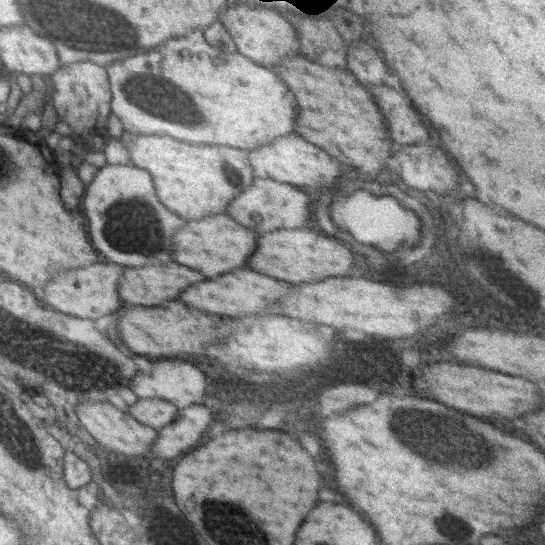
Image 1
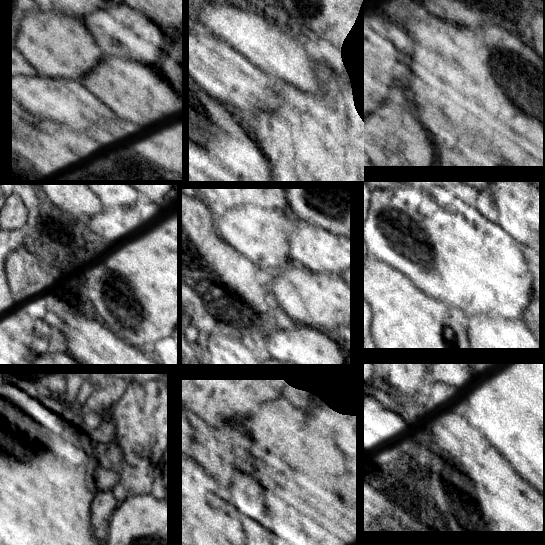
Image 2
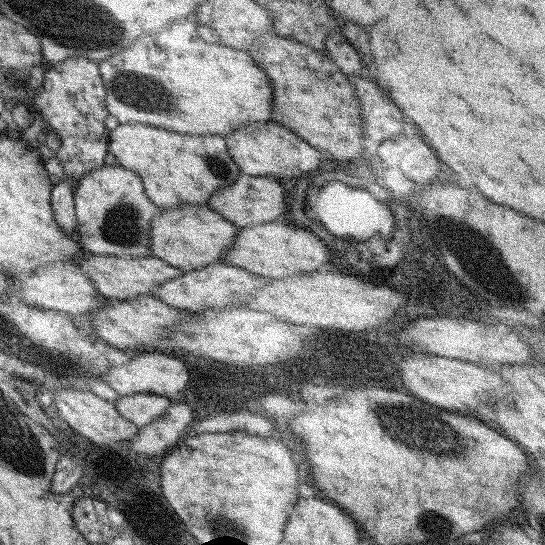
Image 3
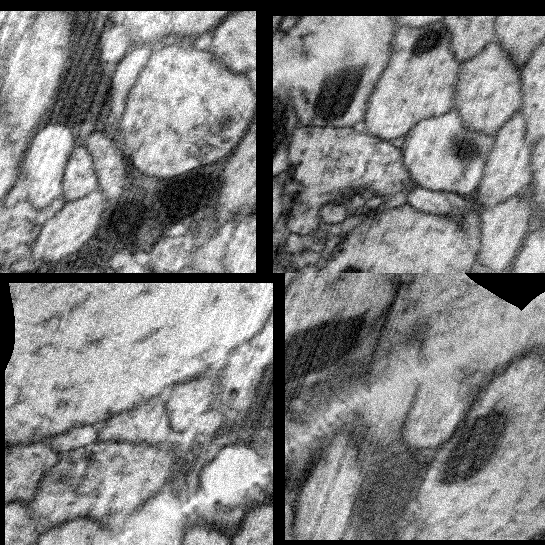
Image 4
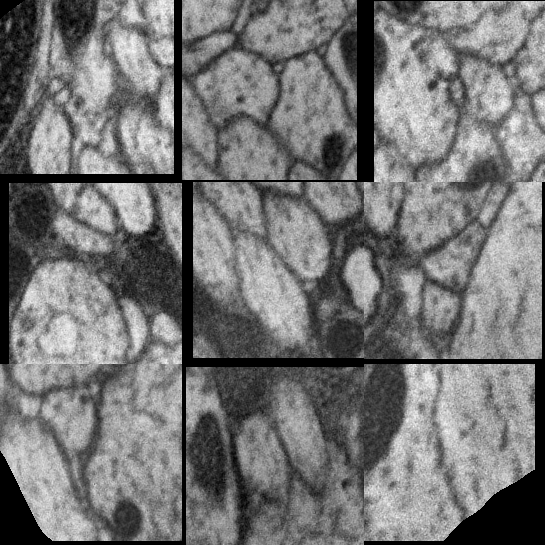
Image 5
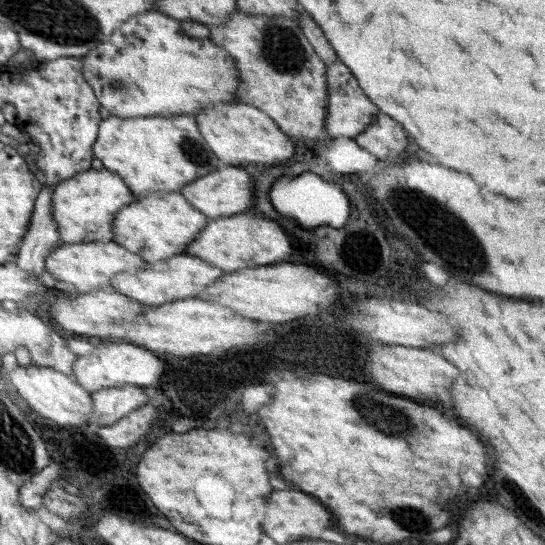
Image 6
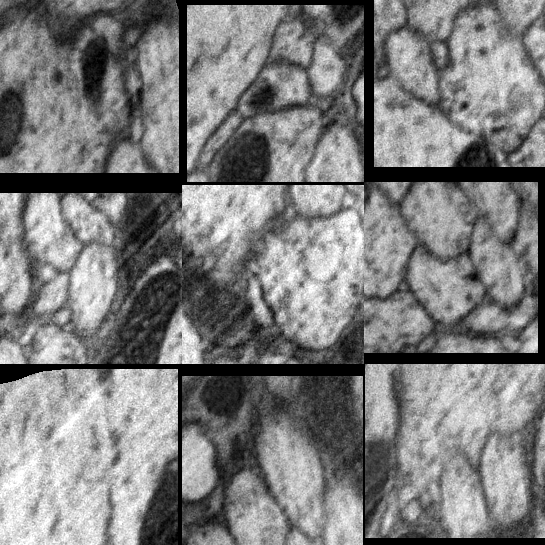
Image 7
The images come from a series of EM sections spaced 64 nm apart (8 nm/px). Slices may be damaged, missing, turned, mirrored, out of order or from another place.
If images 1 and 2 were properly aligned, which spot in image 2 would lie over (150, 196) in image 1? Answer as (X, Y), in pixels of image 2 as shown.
(369, 331)

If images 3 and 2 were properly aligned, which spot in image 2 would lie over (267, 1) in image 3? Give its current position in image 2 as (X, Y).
(186, 408)

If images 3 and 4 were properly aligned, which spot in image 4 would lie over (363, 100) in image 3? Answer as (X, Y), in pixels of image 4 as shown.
(130, 425)

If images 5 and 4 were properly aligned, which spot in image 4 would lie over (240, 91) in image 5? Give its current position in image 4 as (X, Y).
(442, 156)

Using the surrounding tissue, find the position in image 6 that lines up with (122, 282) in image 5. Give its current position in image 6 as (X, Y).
(202, 415)

